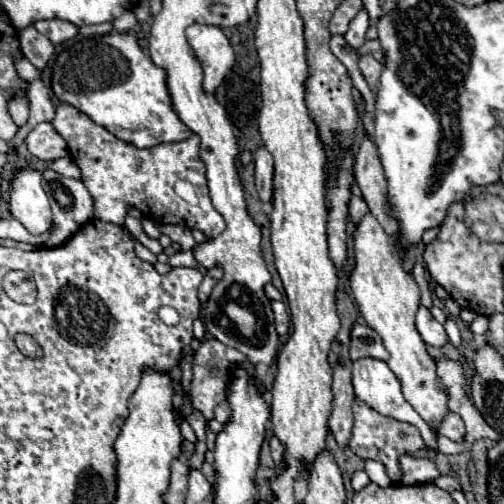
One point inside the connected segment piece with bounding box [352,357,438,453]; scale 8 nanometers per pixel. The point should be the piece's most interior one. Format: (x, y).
(374, 383)

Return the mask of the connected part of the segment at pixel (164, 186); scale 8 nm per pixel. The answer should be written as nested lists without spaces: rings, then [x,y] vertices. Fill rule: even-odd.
[[[60,103],[52,121],[54,129],[68,143],[72,161],[82,171],[82,181],[94,199],[94,219],[124,225],[124,217],[130,207],[142,215],[150,215],[158,225],[182,225],[186,229],[200,229],[208,239],[220,235],[226,229],[222,215],[214,209],[208,185],[204,161],[200,161],[200,137],[192,135],[186,141],[162,143],[150,149],[138,149],[122,139],[116,139],[108,129],[96,125],[86,113],[80,113],[68,103]],[[176,181],[186,181],[188,197],[174,193]]]

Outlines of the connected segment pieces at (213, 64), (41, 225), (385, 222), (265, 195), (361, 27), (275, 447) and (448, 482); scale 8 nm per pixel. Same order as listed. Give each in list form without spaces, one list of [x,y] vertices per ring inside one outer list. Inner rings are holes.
[[[194,23],[186,29],[186,37],[204,67],[204,89],[214,93],[226,73],[234,65],[234,49],[230,39],[216,25]]]
[[[22,169],[12,179],[10,213],[18,219],[32,235],[48,231],[52,225],[52,211],[48,197],[42,189],[42,175],[38,171]]]
[[[364,137],[358,153],[356,153],[356,183],[362,191],[364,201],[370,207],[370,213],[380,221],[384,231],[390,237],[396,237],[398,233],[398,221],[394,221],[388,215],[388,205],[386,205],[386,181],[384,181],[384,171],[380,165],[380,157],[376,151],[374,141]]]
[[[258,149],[254,155],[256,161],[256,189],[262,199],[262,203],[272,203],[272,155],[266,149]]]
[[[362,7],[360,13],[352,19],[348,31],[346,31],[346,41],[350,47],[360,47],[364,41],[366,41],[366,31],[370,27],[370,17],[368,17],[368,11]]]
[[[276,436],[271,437],[269,440],[269,446],[274,463],[276,463],[276,465],[280,465],[280,467],[286,467],[286,461],[284,461],[284,447]]]
[[[440,476],[439,478],[431,481],[431,483],[434,483],[438,487],[445,489],[448,492],[451,492],[454,489],[463,491],[459,482],[450,476]]]

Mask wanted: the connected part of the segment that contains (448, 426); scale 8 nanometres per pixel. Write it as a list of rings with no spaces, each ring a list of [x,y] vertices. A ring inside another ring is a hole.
[[[450,413],[442,423],[440,423],[440,435],[452,439],[452,441],[464,441],[464,421],[460,415]]]

